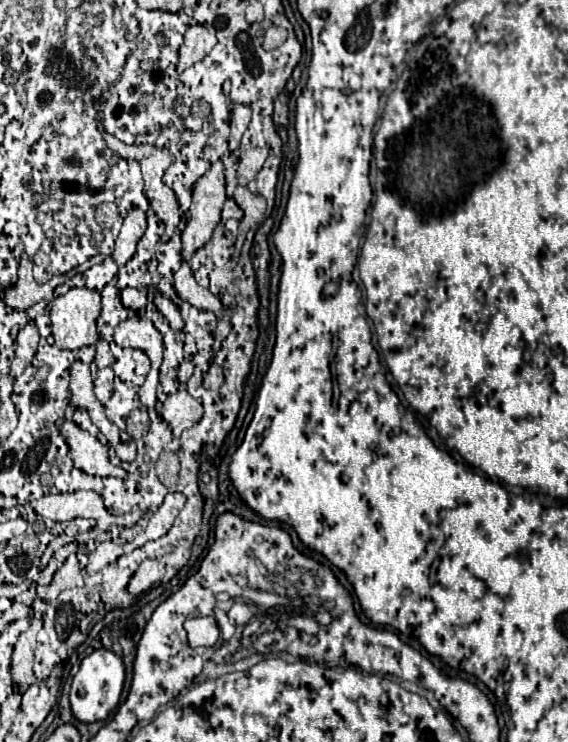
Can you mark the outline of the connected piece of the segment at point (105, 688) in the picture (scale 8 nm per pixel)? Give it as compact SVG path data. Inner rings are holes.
M105 648L103 650L95 650L91 656L87 656L81 662L81 668L75 674L73 684L71 684L69 700L71 700L73 716L79 722L85 722L85 724L105 720L119 704L121 690L123 690L123 680L125 680L123 660L117 654L113 654L113 652L105 650Z

